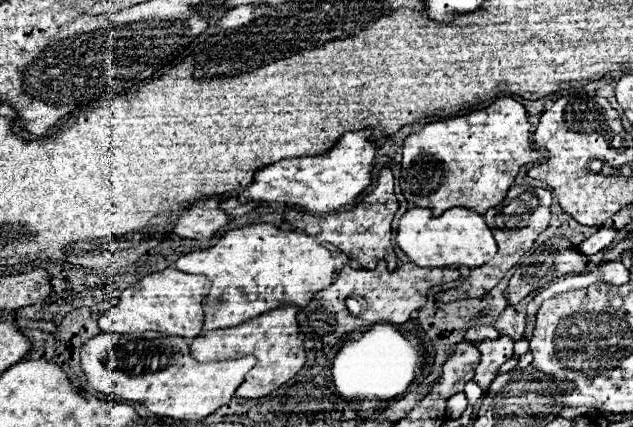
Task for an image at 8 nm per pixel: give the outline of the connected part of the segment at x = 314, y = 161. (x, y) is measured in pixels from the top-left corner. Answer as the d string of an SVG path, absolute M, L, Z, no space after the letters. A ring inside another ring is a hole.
M371 130L347 132L329 154L311 158L285 158L259 168L253 182L239 194L239 202L285 202L307 208L309 212L331 212L349 206L369 184L375 162L375 144L369 142Z

